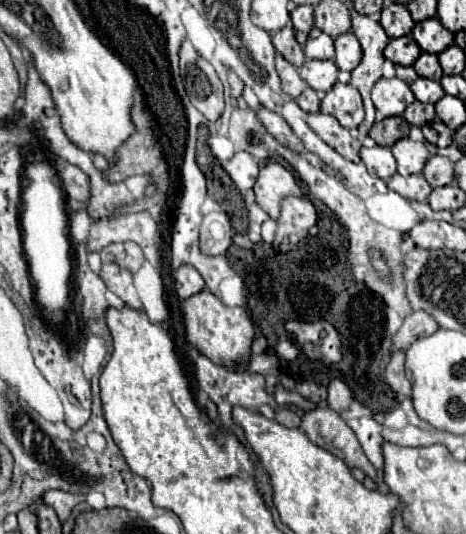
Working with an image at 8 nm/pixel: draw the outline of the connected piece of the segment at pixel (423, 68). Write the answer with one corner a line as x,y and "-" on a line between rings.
422,52
412,68
422,78
430,78
430,80
440,80
442,78
442,68
438,66
438,56
436,54

